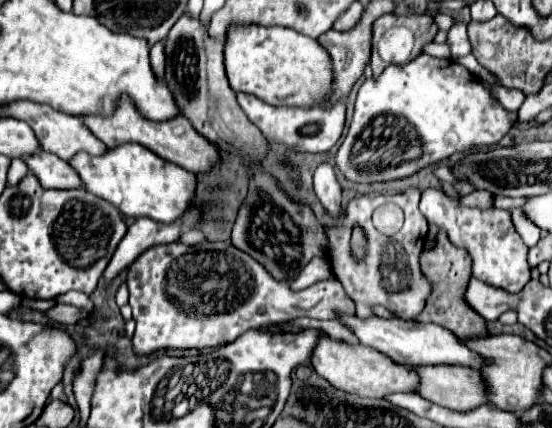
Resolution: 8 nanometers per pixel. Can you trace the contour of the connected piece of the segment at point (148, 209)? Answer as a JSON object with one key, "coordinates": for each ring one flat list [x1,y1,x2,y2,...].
{"coordinates":[[122,144,118,148,108,148,104,156,78,152,68,164,72,164,72,168,78,172,84,190,108,200,120,208,122,214,132,218,148,216,156,222,170,224,184,214,190,198,196,192,196,176,192,172,162,160,142,144]]}

